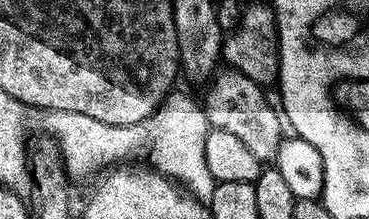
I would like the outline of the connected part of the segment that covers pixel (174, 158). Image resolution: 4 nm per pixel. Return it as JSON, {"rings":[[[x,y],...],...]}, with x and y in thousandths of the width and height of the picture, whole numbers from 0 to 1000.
{"rings":[[[463,411],[442,470],[379,562],[347,566],[347,726],[396,699],[409,758],[434,763],[436,790],[482,831],[509,890],[542,927],[558,927],[577,900],[583,826],[558,767],[556,626],[566,562],[550,493],[523,452],[482,416]]]}

